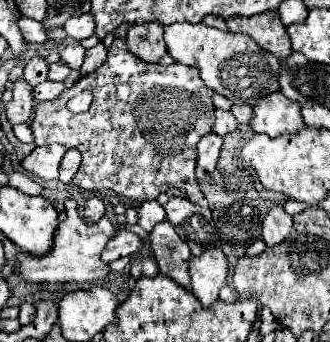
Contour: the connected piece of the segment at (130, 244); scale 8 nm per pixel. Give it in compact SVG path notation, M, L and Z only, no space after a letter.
M118 229L114 239L110 239L102 251L102 261L104 263L110 263L110 261L116 261L120 257L126 257L126 255L134 255L142 249L142 241L138 235L126 231L126 229Z

